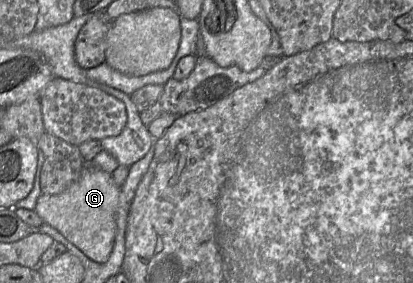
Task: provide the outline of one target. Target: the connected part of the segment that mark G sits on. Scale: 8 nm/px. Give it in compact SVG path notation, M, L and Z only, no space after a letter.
M86 165L80 177L64 192L57 195L41 194L34 211L45 224L58 230L89 259L105 263L114 247L120 191L110 173Z

